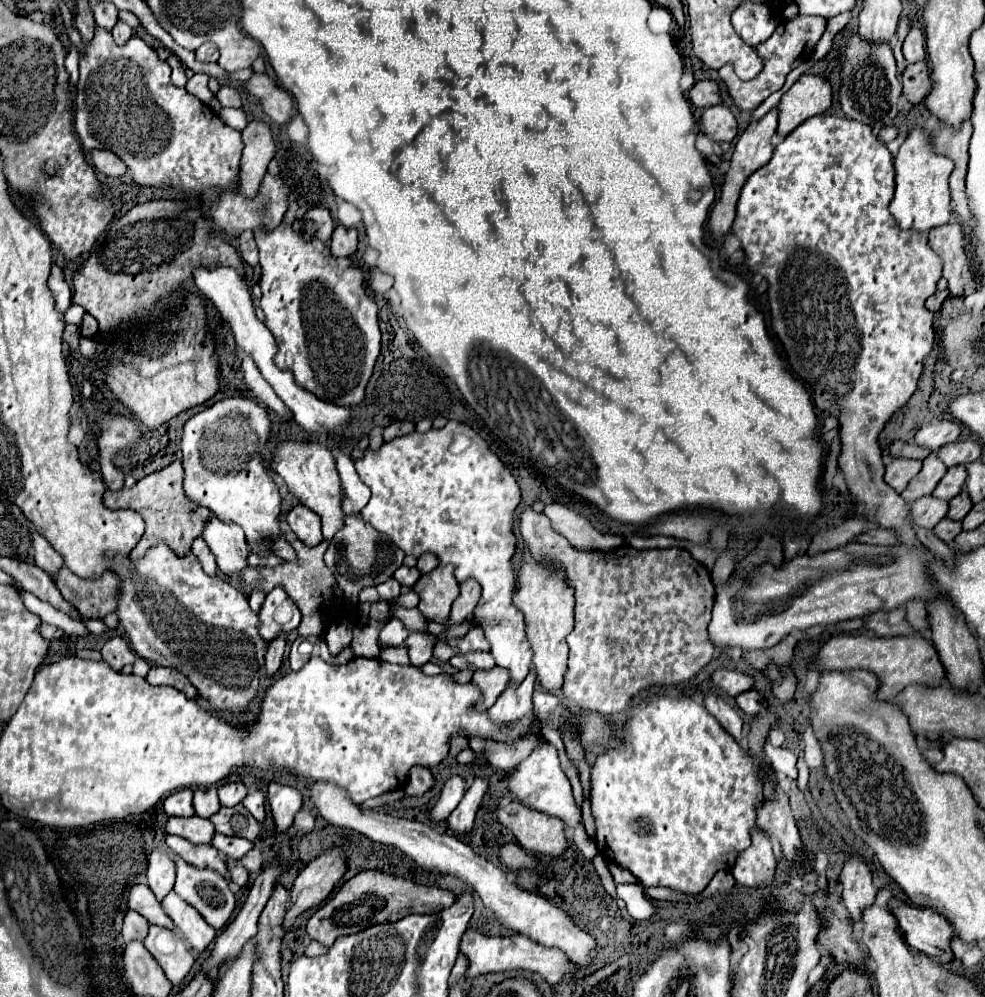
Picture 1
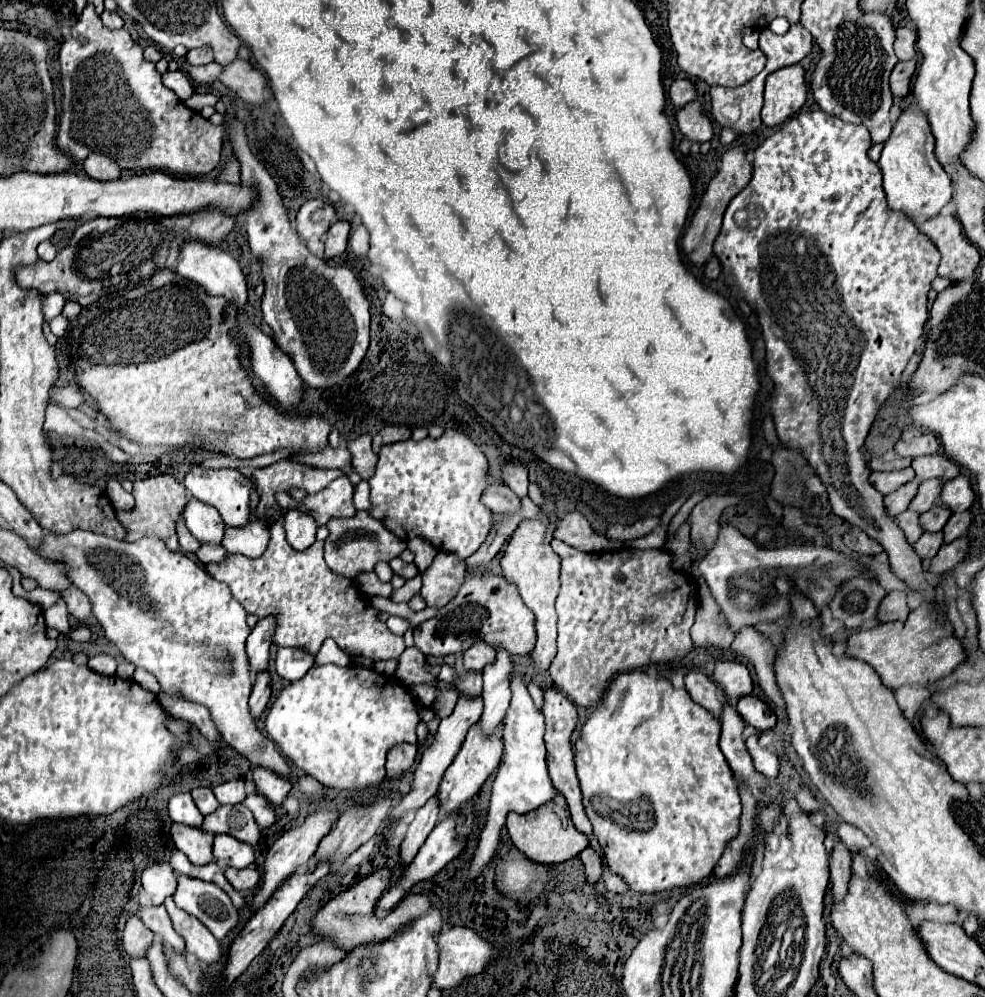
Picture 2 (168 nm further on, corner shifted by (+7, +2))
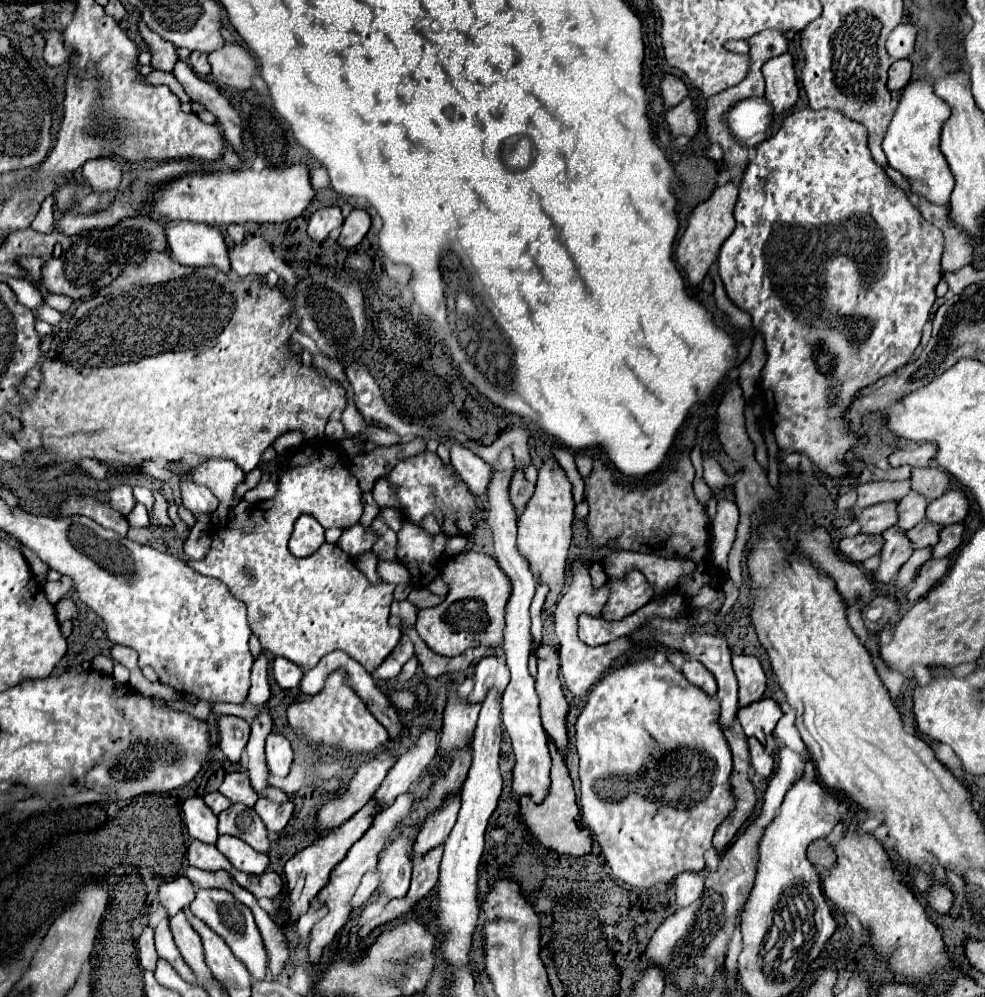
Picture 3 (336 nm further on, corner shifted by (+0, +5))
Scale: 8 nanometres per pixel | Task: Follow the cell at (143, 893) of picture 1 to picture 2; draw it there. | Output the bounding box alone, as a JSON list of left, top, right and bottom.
[139,905,185,953]

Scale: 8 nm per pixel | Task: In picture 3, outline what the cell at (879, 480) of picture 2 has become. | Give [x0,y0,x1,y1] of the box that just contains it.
[858,478,912,508]

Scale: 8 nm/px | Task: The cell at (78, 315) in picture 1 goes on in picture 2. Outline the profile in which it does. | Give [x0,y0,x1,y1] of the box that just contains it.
[43,293,65,319]

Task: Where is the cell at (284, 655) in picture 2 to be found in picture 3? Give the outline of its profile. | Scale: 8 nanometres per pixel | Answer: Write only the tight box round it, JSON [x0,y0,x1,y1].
[274,658,304,690]

